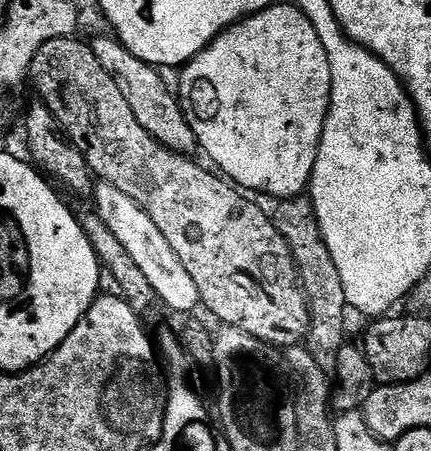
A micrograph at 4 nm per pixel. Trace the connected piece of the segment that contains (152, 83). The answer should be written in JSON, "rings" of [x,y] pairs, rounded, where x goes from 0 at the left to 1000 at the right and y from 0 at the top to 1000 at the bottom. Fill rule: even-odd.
{"rings":[[[262,78],[237,80],[213,98],[223,129],[265,169],[265,180],[278,191],[288,217],[297,217],[297,235],[306,235],[306,253],[383,328],[415,337],[422,346],[448,348],[462,335],[459,308],[436,271],[432,248],[422,242],[422,224],[399,197],[385,188],[385,177],[374,169],[360,144],[334,137],[306,120],[283,91]]]}

